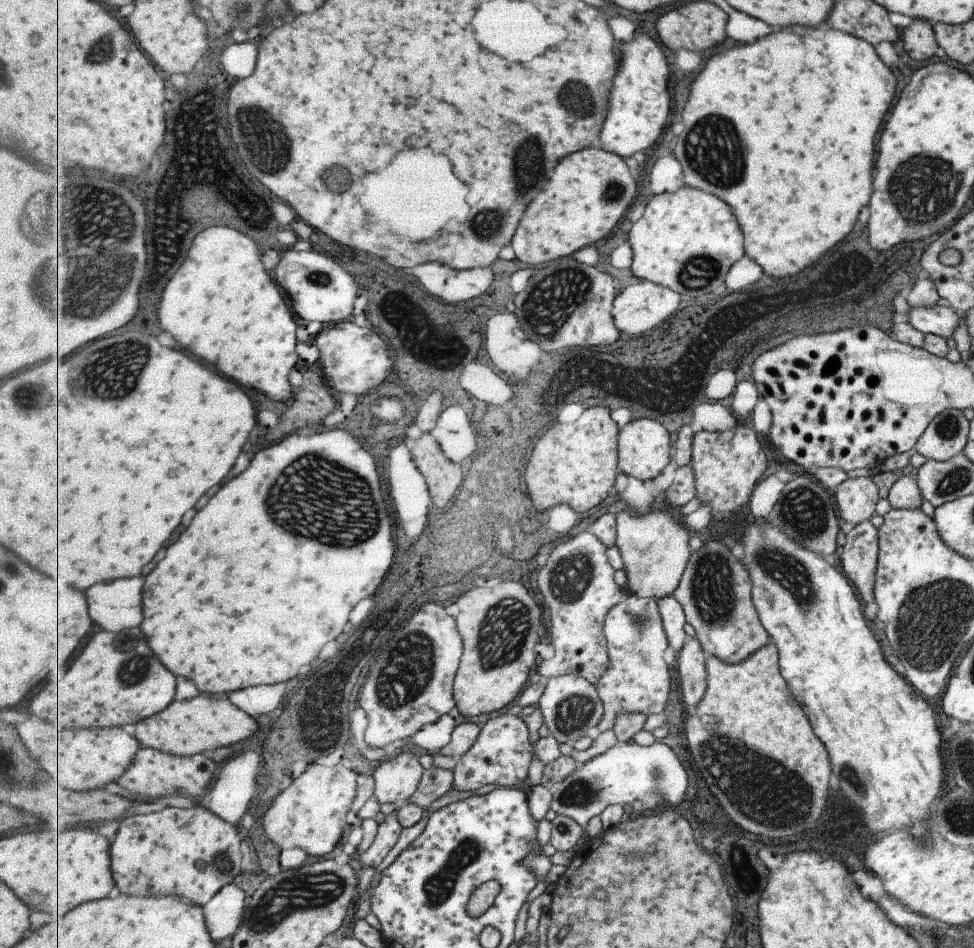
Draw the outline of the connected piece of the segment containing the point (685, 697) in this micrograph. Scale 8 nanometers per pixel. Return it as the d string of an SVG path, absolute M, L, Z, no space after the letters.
M697 636L688 638L678 657L682 702L697 707L707 692L707 654Z

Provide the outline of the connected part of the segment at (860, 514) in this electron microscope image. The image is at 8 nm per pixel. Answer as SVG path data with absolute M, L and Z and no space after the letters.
M871 477L847 478L831 494L839 520L854 526L871 518L879 498L877 486Z

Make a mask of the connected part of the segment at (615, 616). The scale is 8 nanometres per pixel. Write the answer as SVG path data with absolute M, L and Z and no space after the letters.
M631 593L607 615L606 636L610 646L611 668L607 668L607 674L596 686L606 709L603 720L597 726L600 732L613 730L615 720L627 712L651 716L651 714L665 713L667 709L671 698L671 670L665 660L665 652L670 642L663 626L658 602L656 598L643 598Z

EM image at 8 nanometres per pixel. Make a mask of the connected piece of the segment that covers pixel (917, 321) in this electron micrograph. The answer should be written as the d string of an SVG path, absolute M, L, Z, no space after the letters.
M936 305L931 308L915 307L909 309L905 320L921 334L932 334L946 340L957 328L957 317L951 308L947 309Z

